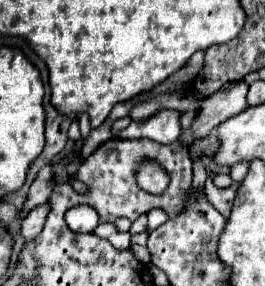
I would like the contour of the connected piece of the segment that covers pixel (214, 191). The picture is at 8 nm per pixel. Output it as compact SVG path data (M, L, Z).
M212 180L206 182L206 196L208 196L208 202L224 216L228 218L230 216L230 210L232 210L232 204L234 204L234 196L236 196L236 190L238 190L238 184L232 184L230 188L216 188L212 184Z

